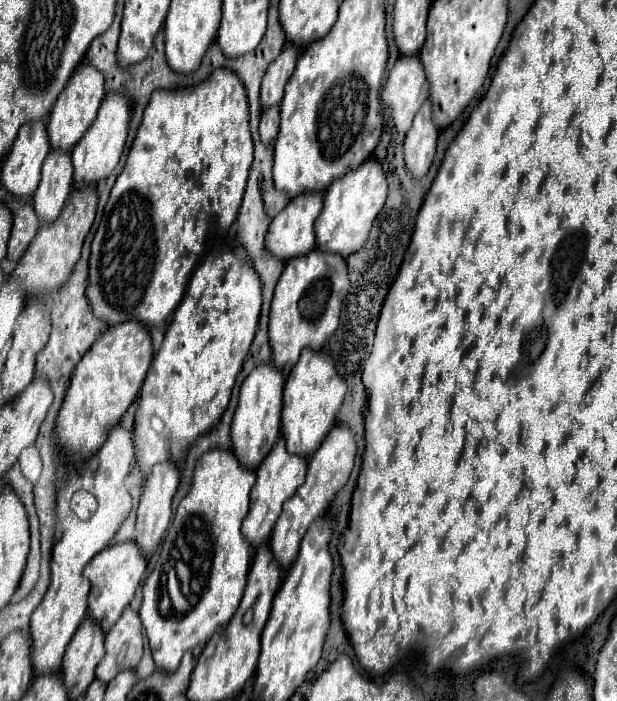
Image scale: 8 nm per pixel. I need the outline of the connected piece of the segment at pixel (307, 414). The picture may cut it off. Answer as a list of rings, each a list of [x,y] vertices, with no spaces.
[[[304,349],[300,361],[292,369],[284,385],[284,409],[282,409],[282,435],[286,439],[288,453],[310,459],[320,447],[328,431],[336,423],[336,413],[344,401],[347,384],[338,374],[332,357],[324,351]]]

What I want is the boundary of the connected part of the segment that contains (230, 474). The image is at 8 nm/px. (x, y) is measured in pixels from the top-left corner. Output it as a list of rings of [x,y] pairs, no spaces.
[[[212,449],[196,463],[190,493],[178,505],[172,527],[168,529],[162,543],[158,561],[144,583],[144,601],[140,607],[140,619],[146,627],[156,667],[164,673],[172,673],[180,665],[180,659],[186,651],[194,649],[198,643],[206,643],[218,629],[224,629],[238,609],[250,569],[250,545],[242,537],[240,527],[248,513],[250,489],[254,481],[254,471],[244,469],[232,451]]]

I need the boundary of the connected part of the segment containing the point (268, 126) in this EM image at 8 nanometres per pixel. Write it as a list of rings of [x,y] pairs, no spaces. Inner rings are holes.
[[[278,105],[270,107],[270,109],[264,109],[264,113],[260,117],[260,139],[262,139],[264,145],[270,145],[276,139],[276,135],[278,135],[278,121],[280,121]]]

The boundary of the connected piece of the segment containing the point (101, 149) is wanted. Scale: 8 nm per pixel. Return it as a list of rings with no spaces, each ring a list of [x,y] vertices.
[[[120,93],[106,95],[106,99],[100,105],[96,121],[90,125],[88,133],[84,133],[84,137],[72,149],[74,189],[82,189],[86,185],[96,185],[98,181],[106,179],[114,171],[114,167],[118,165],[122,151],[124,151],[124,143],[126,143],[126,135],[128,135],[128,123],[130,123],[128,99],[120,97]]]

